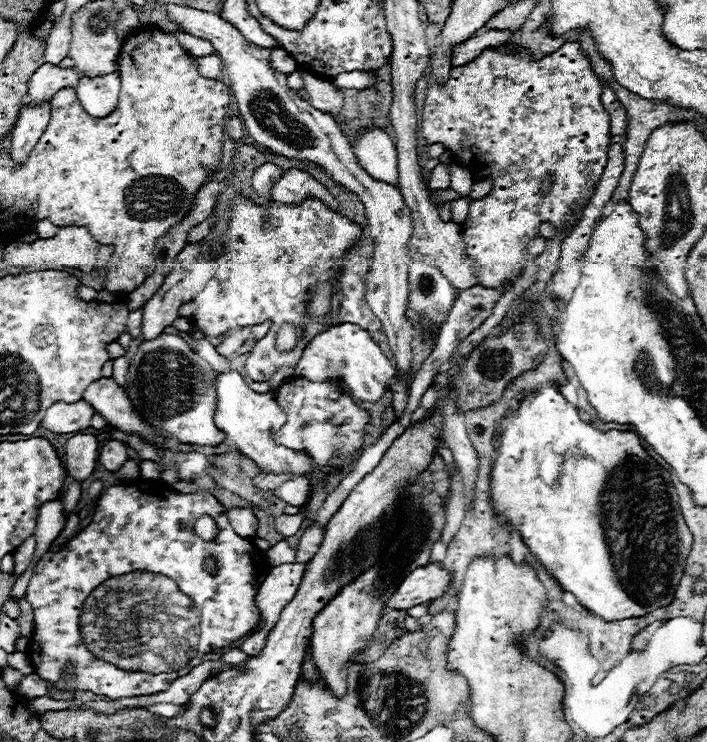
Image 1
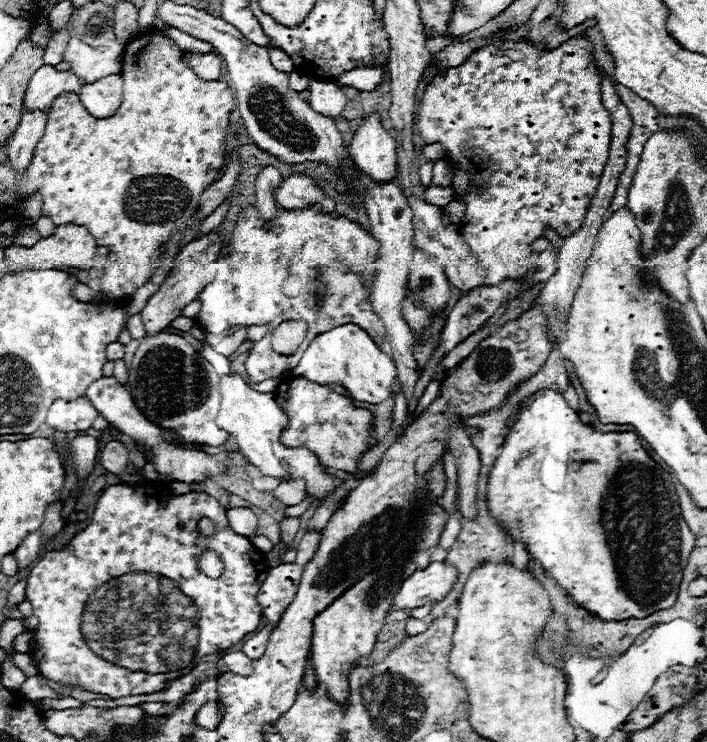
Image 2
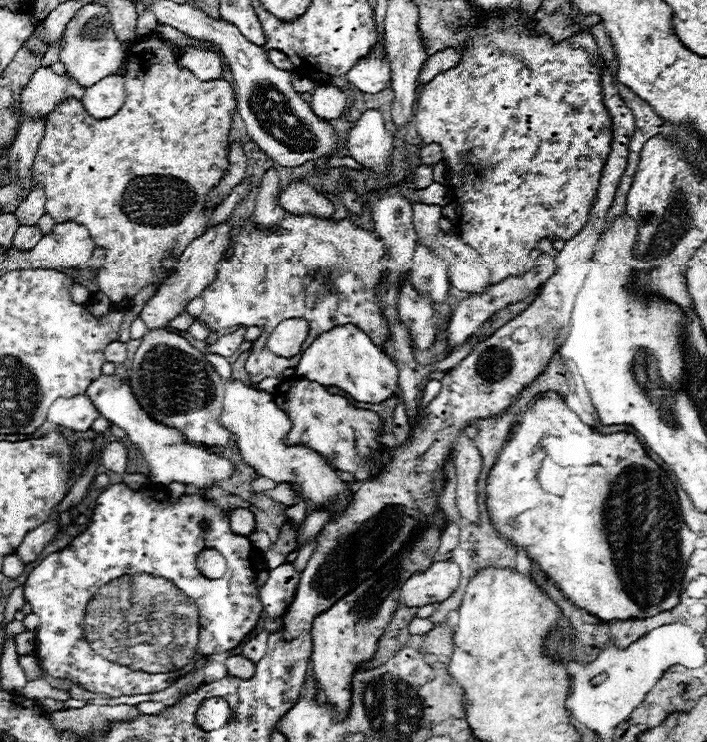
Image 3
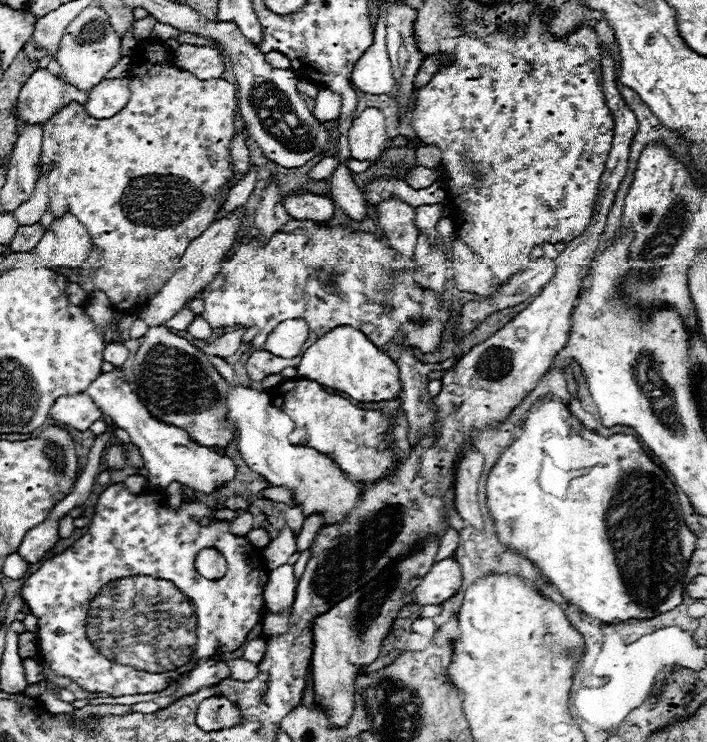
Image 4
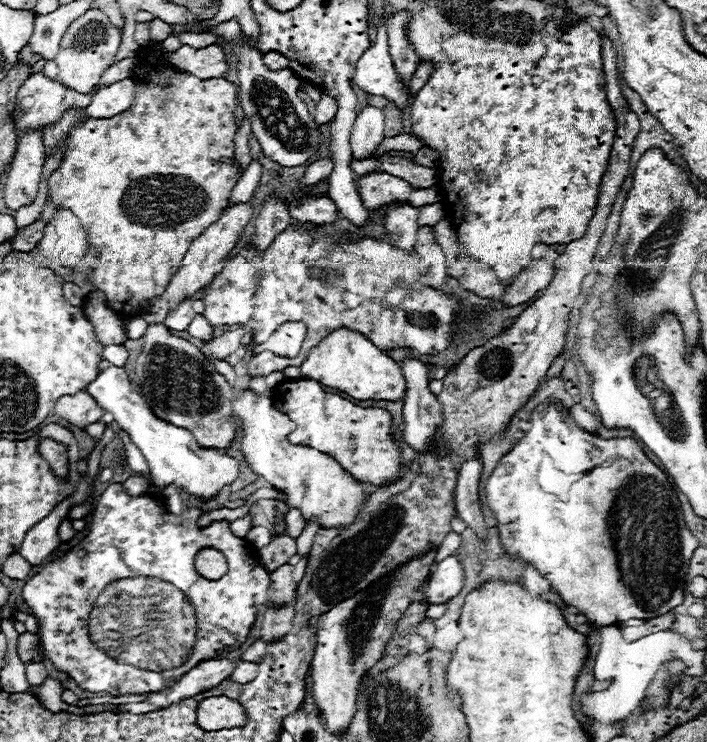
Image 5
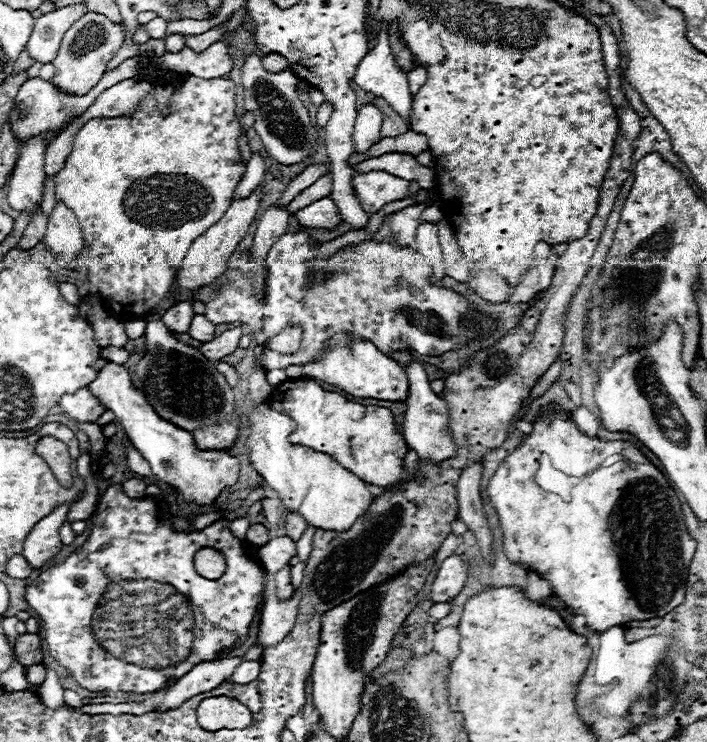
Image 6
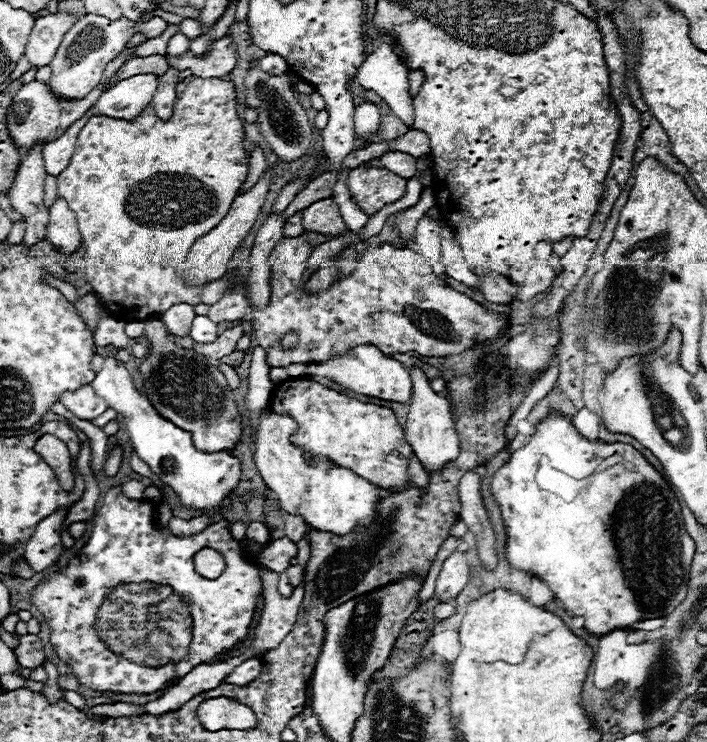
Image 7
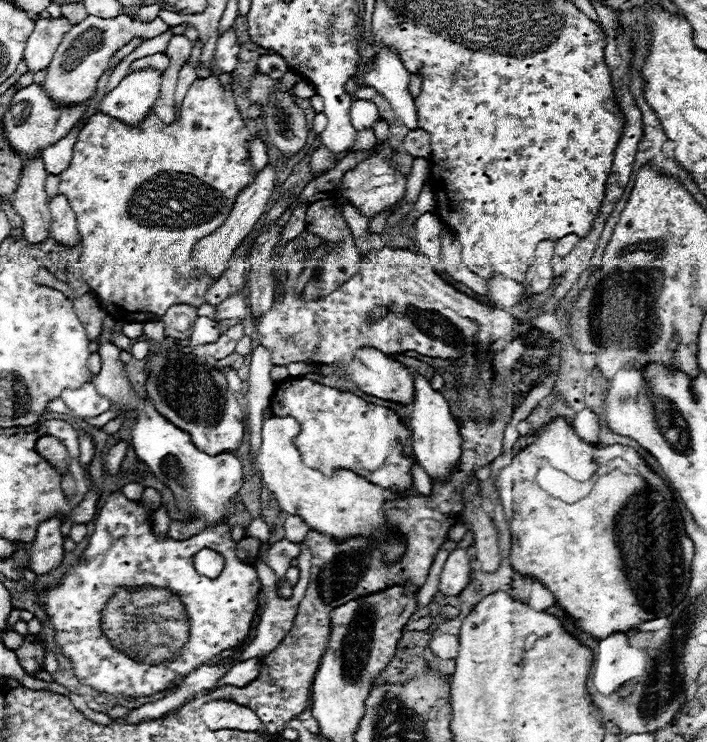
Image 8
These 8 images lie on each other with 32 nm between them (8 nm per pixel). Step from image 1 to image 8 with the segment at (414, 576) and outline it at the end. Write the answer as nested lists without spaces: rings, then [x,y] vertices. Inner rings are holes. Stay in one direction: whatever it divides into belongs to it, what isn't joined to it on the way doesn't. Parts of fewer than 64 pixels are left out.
[[[456,548],[450,552],[442,574],[440,574],[440,594],[458,596],[468,586],[468,576],[472,574],[472,556],[468,550]]]

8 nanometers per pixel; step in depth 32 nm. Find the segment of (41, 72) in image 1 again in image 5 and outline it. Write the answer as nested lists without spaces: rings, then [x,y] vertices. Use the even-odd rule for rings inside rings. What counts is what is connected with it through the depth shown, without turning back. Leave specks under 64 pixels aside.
[[[34,74],[18,90],[16,106],[14,106],[14,112],[12,112],[14,128],[20,134],[24,134],[26,130],[44,130],[48,124],[58,122],[66,110],[72,110],[72,108],[86,110],[86,106],[92,102],[92,96],[94,96],[92,92],[78,94],[78,92],[72,92],[72,90],[64,88],[62,84],[50,80],[50,78],[42,76],[42,74]]]

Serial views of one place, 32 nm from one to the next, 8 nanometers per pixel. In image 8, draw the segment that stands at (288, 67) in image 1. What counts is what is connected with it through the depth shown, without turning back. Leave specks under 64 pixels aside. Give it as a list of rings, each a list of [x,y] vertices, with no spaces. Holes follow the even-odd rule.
[[[264,54],[264,56],[258,58],[256,64],[258,64],[260,74],[270,76],[272,80],[278,80],[284,72],[288,72],[286,60],[282,56],[278,56],[278,54]]]

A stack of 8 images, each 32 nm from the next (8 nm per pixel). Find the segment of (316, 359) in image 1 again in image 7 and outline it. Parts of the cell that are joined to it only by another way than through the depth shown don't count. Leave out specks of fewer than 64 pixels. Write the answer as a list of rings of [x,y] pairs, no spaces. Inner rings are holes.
[[[356,346],[350,356],[330,360],[328,364],[306,364],[306,366],[308,366],[306,368],[308,376],[332,378],[334,382],[346,386],[348,390],[364,394],[364,396],[374,396],[380,400],[402,402],[402,404],[408,404],[412,398],[410,372],[398,360],[382,354],[376,346]]]

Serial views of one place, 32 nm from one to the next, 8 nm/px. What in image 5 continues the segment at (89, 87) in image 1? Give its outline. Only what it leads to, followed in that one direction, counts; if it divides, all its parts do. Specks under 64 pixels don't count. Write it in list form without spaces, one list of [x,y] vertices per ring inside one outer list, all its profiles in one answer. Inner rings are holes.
[[[120,80],[108,88],[102,88],[92,104],[86,108],[86,118],[112,118],[124,110],[128,110],[134,102],[136,96],[136,86],[134,80]]]

